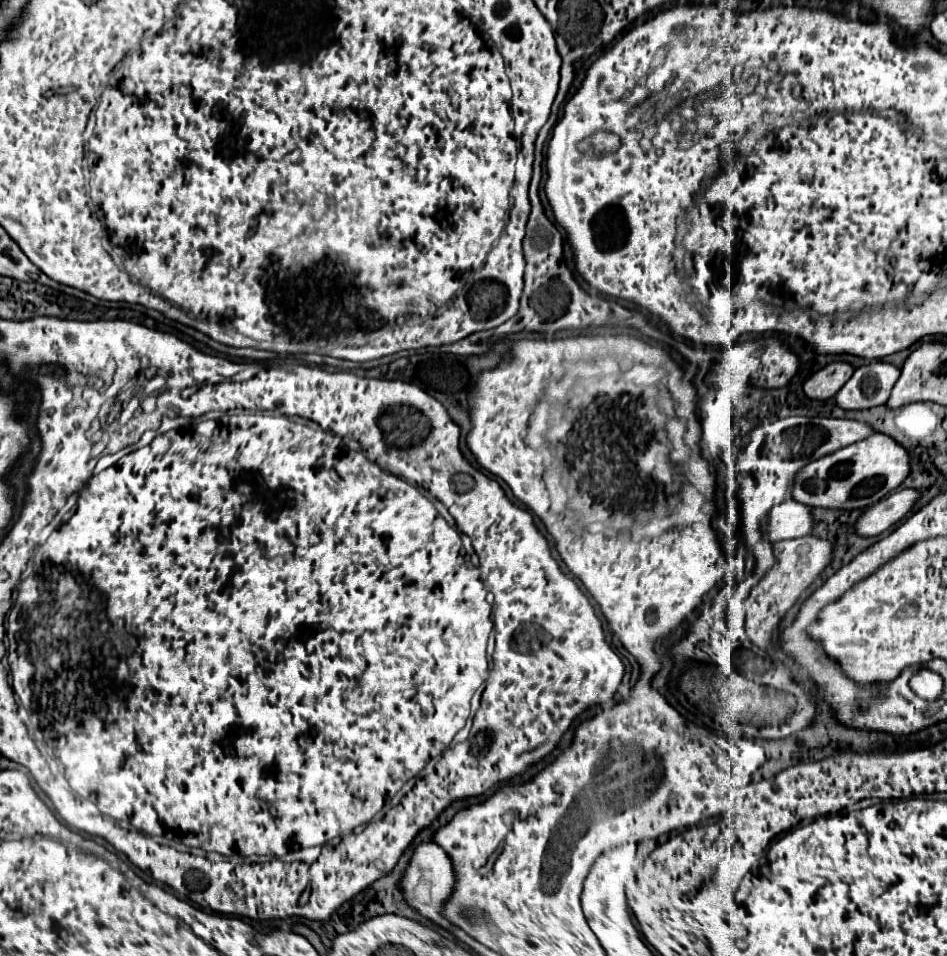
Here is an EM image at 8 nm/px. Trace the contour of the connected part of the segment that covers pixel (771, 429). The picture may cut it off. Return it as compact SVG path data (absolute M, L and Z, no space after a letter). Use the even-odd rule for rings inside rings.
M786 417L768 425L760 425L760 435L756 435L754 429L744 435L744 453L748 453L748 463L734 461L734 473L738 479L738 515L748 515L748 549L756 561L750 579L760 581L760 577L764 577L764 573L774 563L774 555L770 553L772 545L760 535L760 521L774 505L784 503L788 499L788 491L796 471L800 471L810 461L816 461L822 455L834 453L856 441L862 441L872 433L874 431L870 429L870 425L850 419Z

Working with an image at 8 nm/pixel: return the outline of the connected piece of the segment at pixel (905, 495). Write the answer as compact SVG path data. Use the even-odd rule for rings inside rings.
M904 489L888 495L886 499L868 507L864 515L860 515L860 519L856 521L856 533L860 537L876 537L884 533L912 509L918 497L920 493L916 489Z

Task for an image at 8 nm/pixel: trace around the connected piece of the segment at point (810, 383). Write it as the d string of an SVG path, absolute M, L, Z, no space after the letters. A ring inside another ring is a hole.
M830 363L804 383L804 395L814 401L826 401L840 391L852 373L854 369L848 363Z

